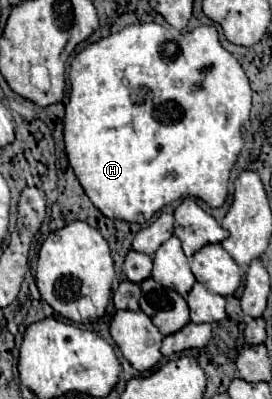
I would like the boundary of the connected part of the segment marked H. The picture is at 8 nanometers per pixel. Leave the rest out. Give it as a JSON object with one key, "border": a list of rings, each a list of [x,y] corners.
{"border":[[[158,23],[130,25],[106,39],[100,39],[98,43],[90,43],[76,55],[76,59],[70,65],[70,99],[64,115],[64,141],[66,141],[68,161],[90,201],[110,219],[122,219],[142,225],[150,221],[152,215],[160,211],[164,205],[170,205],[172,201],[184,197],[196,197],[208,203],[210,207],[222,207],[228,197],[230,171],[244,145],[240,129],[244,121],[248,121],[250,117],[250,107],[252,107],[252,89],[248,77],[242,65],[234,59],[234,55],[220,45],[218,31],[214,25],[200,25],[188,33],[180,33],[176,29],[164,29]]]}

